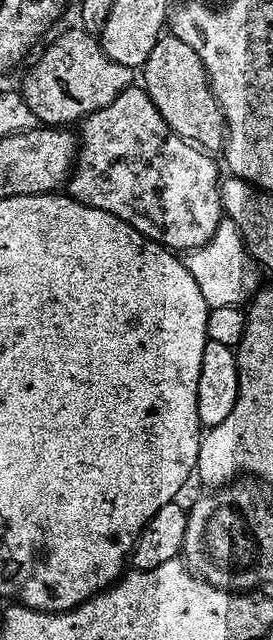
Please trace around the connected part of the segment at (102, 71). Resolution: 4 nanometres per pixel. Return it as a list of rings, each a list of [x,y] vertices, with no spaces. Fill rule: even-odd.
[[[73,26],[62,32],[42,52],[42,57],[30,68],[22,80],[20,91],[28,110],[36,114],[39,122],[46,126],[70,126],[80,122],[88,114],[108,106],[126,88],[131,87],[132,70],[112,62],[104,54],[101,43],[91,33]]]

